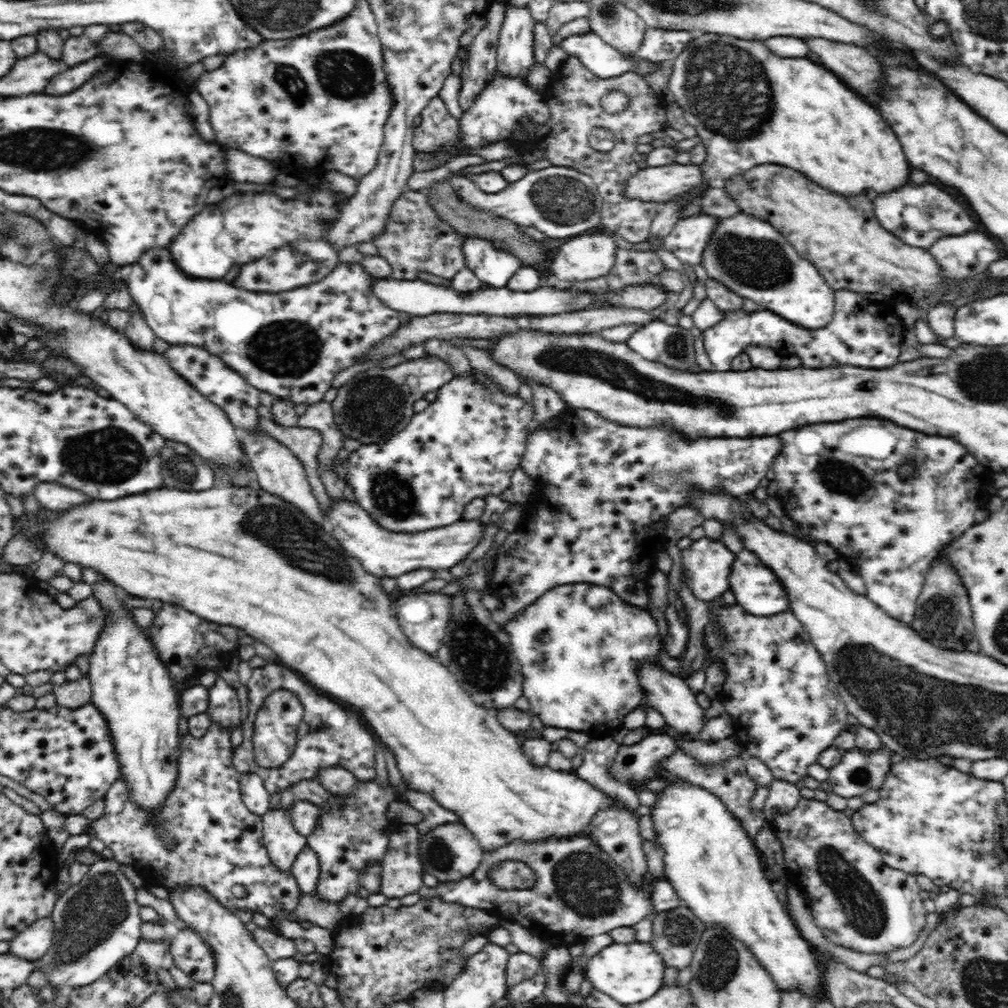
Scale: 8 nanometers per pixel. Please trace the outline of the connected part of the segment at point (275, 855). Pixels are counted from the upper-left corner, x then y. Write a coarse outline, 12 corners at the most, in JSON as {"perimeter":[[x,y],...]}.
{"perimeter":[[291,809],[262,817],[264,846],[281,870],[291,870],[307,838]]}

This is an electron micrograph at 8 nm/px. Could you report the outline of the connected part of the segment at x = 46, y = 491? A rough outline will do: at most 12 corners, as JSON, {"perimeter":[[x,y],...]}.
{"perimeter":[[42,482],[33,496],[41,508],[62,512],[92,500],[57,482]]}

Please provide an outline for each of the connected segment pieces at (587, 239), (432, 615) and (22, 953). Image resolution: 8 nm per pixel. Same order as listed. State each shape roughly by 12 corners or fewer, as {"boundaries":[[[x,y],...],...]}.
{"boundaries":[[[581,234],[560,246],[562,282],[594,280],[614,266],[610,234]],[[420,592],[395,601],[410,642],[435,657],[452,597]],[[44,916],[9,941],[9,952],[39,960],[52,944],[54,925]]]}

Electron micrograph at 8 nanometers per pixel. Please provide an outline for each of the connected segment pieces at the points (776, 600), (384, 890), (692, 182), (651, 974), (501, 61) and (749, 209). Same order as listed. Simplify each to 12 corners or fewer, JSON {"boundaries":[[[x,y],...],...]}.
{"boundaries":[[[752,549],[735,553],[729,590],[754,616],[788,611],[776,571]],[[417,825],[390,834],[381,893],[401,899],[424,886]],[[700,165],[639,169],[623,194],[663,205],[701,185]],[[612,943],[587,962],[594,989],[636,1004],[663,988],[649,943]],[[504,4],[497,70],[524,78],[535,62],[528,5]],[[800,170],[722,184],[833,291],[914,305],[948,290],[929,249],[884,230],[872,196]]]}

